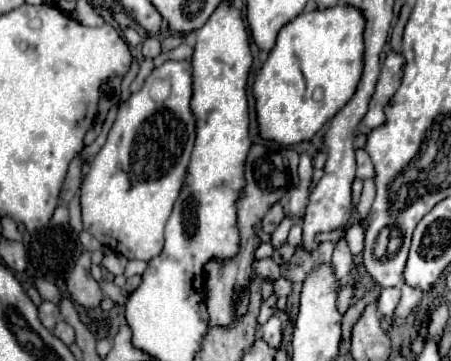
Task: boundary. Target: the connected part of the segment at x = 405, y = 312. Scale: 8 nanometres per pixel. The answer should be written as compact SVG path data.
M407 283L401 285L401 291L403 291L403 295L401 295L399 307L395 309L395 315L393 315L395 323L403 323L415 311L415 307L421 303L421 297L423 297L421 289L415 289L415 287L407 285Z

